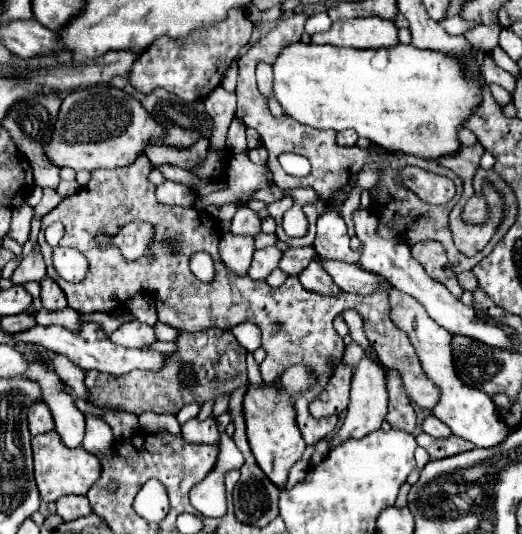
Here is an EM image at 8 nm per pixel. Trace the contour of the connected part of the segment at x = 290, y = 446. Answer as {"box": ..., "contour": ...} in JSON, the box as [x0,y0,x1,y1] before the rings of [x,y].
{"box":[244,364,318,488],"contour":[[[296,364],[280,374],[278,380],[272,384],[260,384],[260,386],[248,386],[244,394],[244,420],[246,420],[246,434],[248,434],[248,444],[252,448],[252,454],[258,462],[258,466],[264,470],[264,474],[278,486],[282,488],[288,470],[300,456],[304,454],[304,438],[298,432],[296,424],[296,410],[294,410],[294,398],[310,390],[318,382],[316,374],[312,368],[306,368],[302,364]]]}

